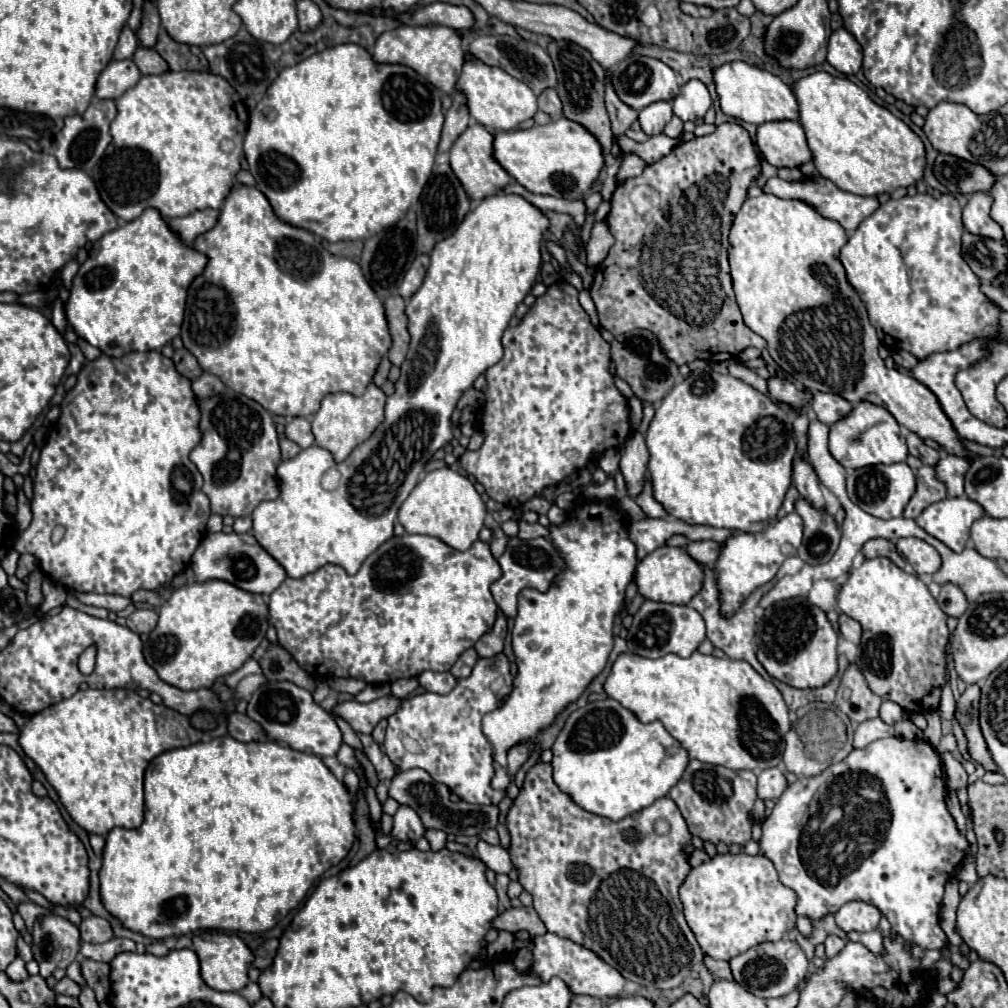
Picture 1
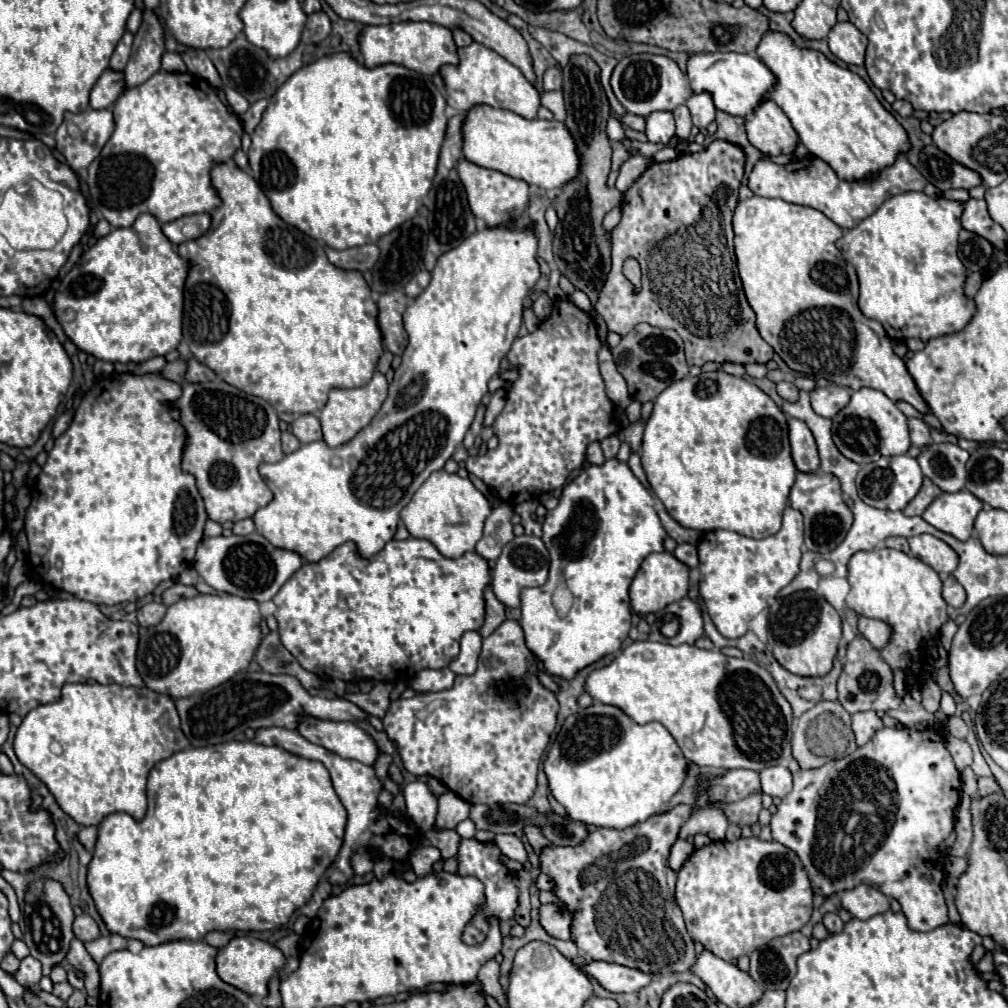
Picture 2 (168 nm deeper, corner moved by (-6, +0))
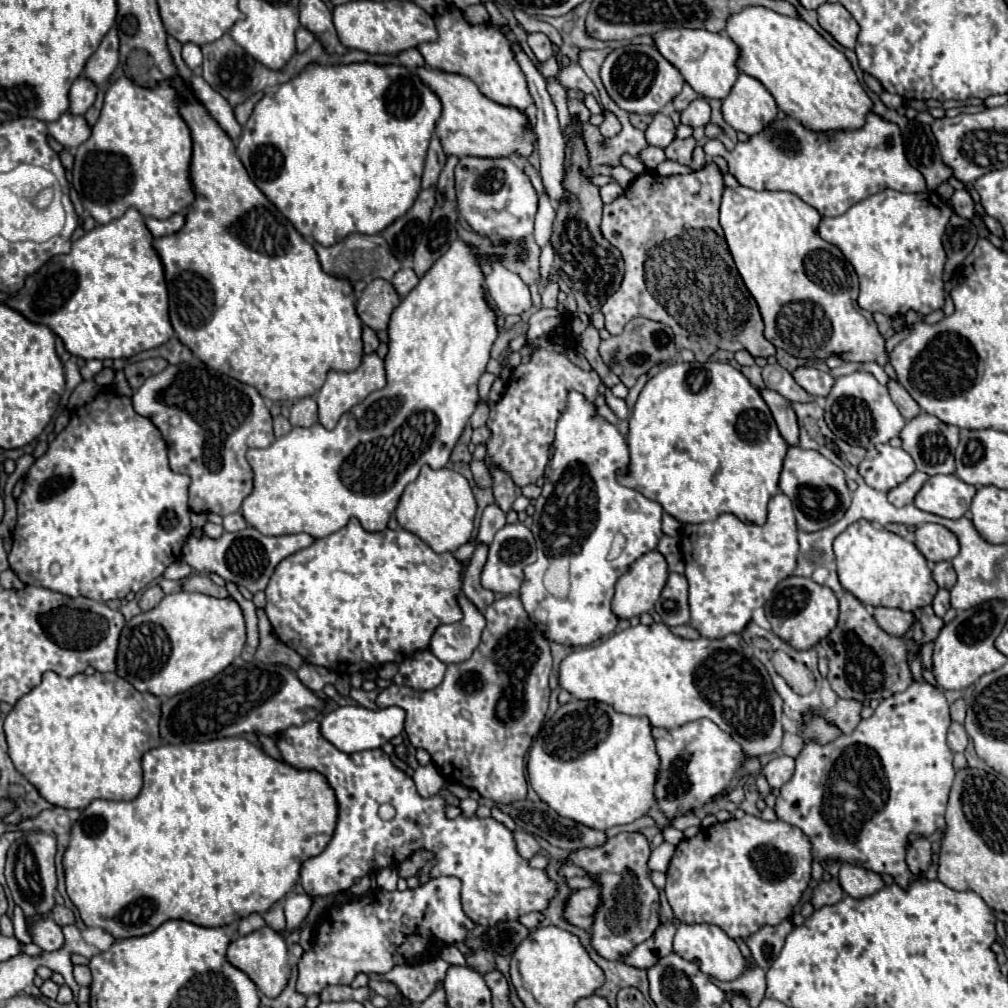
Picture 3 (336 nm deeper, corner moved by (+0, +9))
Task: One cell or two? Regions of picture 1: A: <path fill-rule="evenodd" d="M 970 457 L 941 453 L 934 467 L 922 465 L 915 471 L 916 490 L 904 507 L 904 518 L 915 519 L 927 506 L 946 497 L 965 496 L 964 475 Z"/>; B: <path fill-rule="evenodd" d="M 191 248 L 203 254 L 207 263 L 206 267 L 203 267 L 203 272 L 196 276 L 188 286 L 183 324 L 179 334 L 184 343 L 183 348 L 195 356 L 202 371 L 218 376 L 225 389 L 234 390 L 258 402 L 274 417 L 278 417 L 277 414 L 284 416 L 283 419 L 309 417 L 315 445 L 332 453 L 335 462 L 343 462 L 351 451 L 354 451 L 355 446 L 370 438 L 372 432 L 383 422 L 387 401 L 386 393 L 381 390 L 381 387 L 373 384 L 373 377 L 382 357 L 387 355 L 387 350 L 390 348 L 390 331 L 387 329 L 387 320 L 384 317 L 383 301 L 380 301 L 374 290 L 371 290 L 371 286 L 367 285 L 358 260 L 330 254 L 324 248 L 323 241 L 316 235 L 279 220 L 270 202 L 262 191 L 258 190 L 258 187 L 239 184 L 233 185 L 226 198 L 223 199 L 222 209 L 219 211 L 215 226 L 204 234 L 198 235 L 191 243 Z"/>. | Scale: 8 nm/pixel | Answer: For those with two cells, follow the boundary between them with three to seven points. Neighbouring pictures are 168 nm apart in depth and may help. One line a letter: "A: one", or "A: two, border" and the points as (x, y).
A: two, border (932, 467), (934, 475), (945, 487), (947, 496)
B: two, border (372, 382), (360, 394), (346, 391), (328, 393), (310, 418)

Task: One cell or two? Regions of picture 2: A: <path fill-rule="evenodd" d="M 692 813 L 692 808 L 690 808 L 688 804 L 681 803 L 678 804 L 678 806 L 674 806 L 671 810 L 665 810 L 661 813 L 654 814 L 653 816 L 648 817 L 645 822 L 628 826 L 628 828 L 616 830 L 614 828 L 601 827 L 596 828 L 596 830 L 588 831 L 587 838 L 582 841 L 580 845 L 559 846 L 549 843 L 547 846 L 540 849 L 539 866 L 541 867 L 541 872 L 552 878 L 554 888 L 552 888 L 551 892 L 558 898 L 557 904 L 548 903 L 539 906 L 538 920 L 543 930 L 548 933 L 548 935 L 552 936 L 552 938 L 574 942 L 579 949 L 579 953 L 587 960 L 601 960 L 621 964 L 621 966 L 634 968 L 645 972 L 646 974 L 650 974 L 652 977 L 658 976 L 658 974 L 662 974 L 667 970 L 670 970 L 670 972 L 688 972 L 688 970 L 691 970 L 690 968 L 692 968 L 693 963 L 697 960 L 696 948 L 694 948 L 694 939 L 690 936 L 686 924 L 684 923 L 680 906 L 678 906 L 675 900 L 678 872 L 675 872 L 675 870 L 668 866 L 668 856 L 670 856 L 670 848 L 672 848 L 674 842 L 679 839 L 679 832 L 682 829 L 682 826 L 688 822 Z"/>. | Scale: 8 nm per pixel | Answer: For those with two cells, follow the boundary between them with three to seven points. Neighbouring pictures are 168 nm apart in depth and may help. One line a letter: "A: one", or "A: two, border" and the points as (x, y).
A: two, border (556, 905), (559, 905), (570, 917), (569, 936), (571, 940)

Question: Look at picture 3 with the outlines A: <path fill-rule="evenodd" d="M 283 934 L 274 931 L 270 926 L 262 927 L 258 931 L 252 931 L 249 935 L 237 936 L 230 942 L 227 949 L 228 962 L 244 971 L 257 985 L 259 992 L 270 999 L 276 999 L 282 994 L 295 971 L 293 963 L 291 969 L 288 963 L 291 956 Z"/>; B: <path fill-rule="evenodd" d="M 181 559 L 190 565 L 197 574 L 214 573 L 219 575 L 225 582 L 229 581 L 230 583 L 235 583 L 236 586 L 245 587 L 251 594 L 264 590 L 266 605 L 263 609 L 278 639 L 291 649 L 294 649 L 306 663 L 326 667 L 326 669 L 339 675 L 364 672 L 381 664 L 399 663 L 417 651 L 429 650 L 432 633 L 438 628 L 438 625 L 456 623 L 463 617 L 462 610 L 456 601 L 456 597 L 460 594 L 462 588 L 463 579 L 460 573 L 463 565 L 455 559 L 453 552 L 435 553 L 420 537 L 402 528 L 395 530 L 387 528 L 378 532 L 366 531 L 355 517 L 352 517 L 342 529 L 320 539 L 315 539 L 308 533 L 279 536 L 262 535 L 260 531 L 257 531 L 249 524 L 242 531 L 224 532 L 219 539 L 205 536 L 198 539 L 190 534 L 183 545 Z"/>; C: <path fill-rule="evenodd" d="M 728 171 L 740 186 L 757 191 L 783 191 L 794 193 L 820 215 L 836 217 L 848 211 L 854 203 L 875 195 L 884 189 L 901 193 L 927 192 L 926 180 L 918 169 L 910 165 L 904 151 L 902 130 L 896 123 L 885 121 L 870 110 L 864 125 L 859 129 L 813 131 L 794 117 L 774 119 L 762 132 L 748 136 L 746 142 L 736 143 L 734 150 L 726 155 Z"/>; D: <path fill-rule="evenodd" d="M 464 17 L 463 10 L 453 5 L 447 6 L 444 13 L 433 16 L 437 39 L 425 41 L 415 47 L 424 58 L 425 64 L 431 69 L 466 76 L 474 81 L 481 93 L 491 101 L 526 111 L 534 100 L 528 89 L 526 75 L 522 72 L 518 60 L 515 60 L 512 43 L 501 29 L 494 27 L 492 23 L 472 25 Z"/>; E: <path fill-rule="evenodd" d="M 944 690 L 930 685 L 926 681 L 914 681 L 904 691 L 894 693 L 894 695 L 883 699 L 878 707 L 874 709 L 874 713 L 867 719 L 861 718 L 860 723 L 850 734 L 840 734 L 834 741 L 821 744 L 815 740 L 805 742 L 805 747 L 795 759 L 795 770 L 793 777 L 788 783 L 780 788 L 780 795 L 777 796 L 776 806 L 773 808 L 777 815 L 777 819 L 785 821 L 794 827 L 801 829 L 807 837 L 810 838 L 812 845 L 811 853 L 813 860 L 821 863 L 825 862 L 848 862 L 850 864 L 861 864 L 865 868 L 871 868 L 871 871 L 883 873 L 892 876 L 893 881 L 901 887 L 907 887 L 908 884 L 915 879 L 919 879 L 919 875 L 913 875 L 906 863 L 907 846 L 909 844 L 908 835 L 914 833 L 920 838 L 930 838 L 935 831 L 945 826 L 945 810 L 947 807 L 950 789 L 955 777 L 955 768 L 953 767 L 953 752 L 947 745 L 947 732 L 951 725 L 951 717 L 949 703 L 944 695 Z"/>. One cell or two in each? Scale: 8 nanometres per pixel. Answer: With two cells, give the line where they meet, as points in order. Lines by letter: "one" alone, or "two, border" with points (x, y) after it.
A: one
B: two, border (315, 539), (308, 546), (286, 556), (273, 569), (264, 590)
C: one
D: one
E: one

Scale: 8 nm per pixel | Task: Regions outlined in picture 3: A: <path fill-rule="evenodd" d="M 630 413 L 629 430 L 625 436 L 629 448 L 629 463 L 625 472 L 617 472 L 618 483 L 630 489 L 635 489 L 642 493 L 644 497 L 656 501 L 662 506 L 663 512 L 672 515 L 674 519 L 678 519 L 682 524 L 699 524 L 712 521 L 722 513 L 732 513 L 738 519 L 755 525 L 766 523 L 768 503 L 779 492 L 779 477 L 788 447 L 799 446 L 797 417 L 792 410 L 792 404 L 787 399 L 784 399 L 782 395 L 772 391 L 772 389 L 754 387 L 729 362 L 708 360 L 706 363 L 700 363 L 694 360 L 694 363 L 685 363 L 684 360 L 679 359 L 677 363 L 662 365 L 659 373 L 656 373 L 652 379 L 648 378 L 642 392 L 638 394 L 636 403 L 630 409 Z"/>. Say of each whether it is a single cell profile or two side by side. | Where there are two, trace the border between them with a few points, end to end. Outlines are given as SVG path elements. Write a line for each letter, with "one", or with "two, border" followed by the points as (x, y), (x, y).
A: two, border (759, 388), (759, 394), (768, 407), (779, 434), (787, 442), (788, 446)

